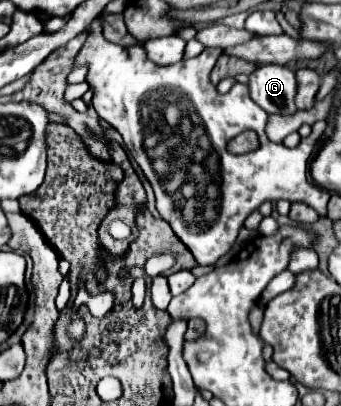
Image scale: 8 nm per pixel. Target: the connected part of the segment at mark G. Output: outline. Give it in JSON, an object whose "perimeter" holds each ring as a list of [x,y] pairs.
{"perimeter":[[[259,65],[259,69],[249,75],[249,91],[253,101],[257,101],[267,113],[297,113],[297,77],[295,71],[283,65]]]}

